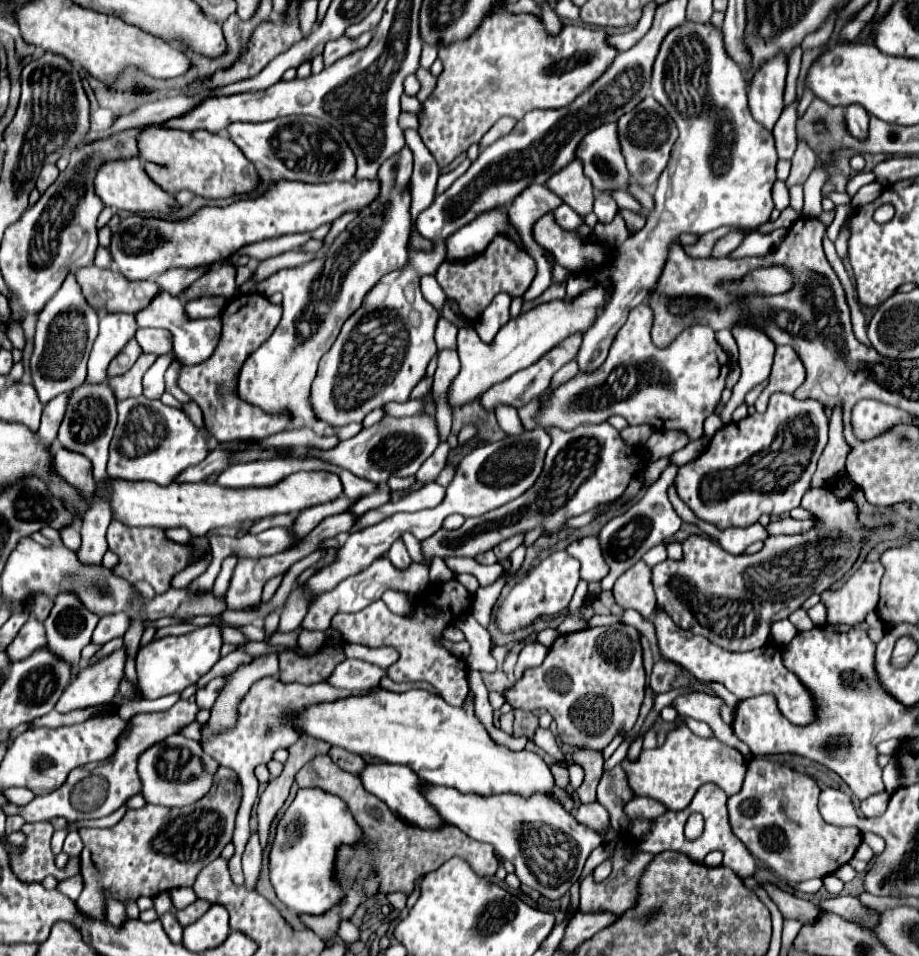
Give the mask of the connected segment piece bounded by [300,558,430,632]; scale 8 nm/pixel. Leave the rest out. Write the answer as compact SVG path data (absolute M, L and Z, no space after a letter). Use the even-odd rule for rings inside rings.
M386 558L376 560L368 568L364 568L362 572L358 572L358 574L348 576L346 580L342 580L334 590L314 594L310 598L310 604L308 604L306 618L302 620L300 626L306 628L306 630L322 630L324 632L330 626L330 620L332 620L334 614L338 614L338 612L358 612L358 610L366 608L368 604L380 600L380 596L386 590L396 590L396 592L404 592L408 596L416 596L416 594L420 594L420 592L426 590L428 570L430 570L430 566L412 562L410 568L408 568L408 572L398 572L398 568L394 568L390 564L390 560L386 560Z

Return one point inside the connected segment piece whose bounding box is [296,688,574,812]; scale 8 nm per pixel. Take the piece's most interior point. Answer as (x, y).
(447, 746)

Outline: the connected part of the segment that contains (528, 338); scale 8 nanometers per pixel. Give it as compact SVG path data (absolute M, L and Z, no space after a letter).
M594 286L580 294L576 300L554 300L548 304L540 304L538 308L520 314L520 318L510 320L496 336L494 344L484 344L474 328L460 328L458 330L458 354L462 362L462 370L452 382L450 388L450 406L464 406L474 398L482 396L490 384L502 382L510 378L514 372L528 368L540 356L544 356L554 344L562 342L566 336L574 332L586 332L590 324L596 320L596 308L604 306L606 290L602 286Z

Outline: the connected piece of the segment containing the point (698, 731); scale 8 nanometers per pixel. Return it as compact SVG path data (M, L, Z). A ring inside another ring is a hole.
M679 715L678 717L684 720L687 723L687 726L690 728L690 730L697 736L704 738L714 737L711 728L706 723L695 720L685 715Z

